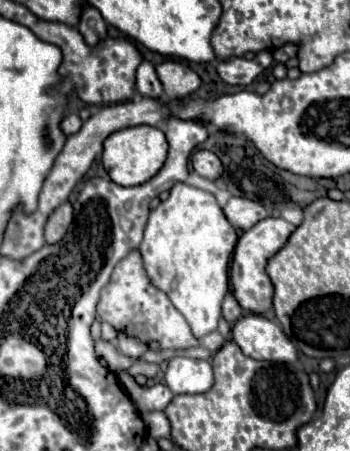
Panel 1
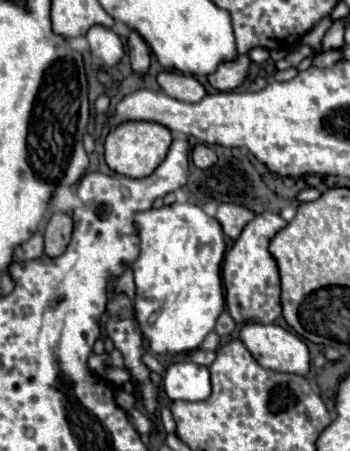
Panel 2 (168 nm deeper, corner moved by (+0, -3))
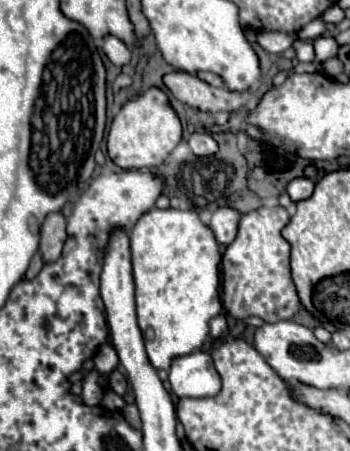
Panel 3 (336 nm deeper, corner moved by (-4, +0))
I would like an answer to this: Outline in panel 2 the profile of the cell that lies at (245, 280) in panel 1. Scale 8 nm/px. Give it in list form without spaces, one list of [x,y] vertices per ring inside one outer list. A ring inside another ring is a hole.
[[[262,212],[250,220],[242,234],[236,238],[230,250],[226,250],[222,264],[222,278],[226,288],[226,308],[236,324],[262,322],[270,324],[280,314],[280,276],[274,256],[268,252],[268,244],[278,230],[286,226],[286,220],[276,212]]]

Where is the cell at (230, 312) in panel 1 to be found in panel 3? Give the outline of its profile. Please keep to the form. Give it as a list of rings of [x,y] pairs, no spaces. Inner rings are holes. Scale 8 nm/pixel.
[[[216,315],[216,317],[210,321],[210,335],[212,335],[212,339],[222,337],[226,331],[228,331],[226,317],[224,317],[224,315]]]

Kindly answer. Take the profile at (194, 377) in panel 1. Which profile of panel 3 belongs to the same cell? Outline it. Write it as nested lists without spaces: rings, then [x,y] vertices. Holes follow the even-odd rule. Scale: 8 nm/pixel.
[[[196,351],[176,357],[170,367],[170,387],[176,397],[214,397],[222,385],[210,353]]]

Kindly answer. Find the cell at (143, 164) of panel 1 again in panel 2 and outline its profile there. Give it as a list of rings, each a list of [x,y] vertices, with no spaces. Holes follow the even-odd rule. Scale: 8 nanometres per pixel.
[[[128,120],[122,122],[118,126],[114,126],[110,130],[110,134],[106,136],[106,164],[110,166],[110,170],[114,170],[116,174],[122,176],[130,176],[130,178],[144,178],[150,176],[156,166],[164,160],[168,148],[172,142],[172,134],[166,126],[158,124],[158,122],[144,122],[144,120]]]

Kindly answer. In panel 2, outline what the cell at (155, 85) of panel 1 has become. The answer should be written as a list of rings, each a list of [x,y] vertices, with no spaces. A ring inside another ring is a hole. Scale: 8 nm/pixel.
[[[130,30],[128,34],[128,56],[134,72],[146,72],[150,66],[150,48],[148,44],[140,38],[138,32]]]

